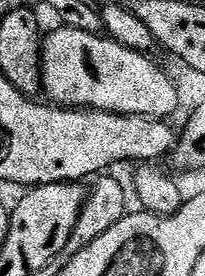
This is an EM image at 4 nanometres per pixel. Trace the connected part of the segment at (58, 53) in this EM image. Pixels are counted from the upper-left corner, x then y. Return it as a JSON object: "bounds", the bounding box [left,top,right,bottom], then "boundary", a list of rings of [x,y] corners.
{"bounds":[41,27,177,118],"boundary":[[[57,27],[41,47],[41,88],[54,106],[66,109],[98,109],[119,115],[172,118],[177,109],[177,85],[152,61],[152,56],[115,43],[107,35]]]}

